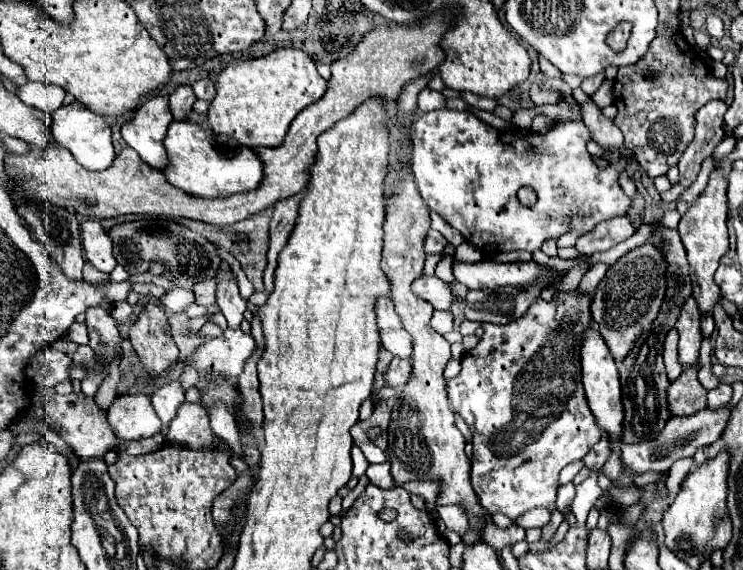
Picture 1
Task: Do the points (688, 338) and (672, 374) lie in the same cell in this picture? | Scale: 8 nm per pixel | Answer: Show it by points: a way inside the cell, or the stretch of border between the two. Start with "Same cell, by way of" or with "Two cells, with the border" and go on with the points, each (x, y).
Two cells, with the border (675, 327), (679, 335), (679, 362), (681, 363), (682, 369), (684, 371)

